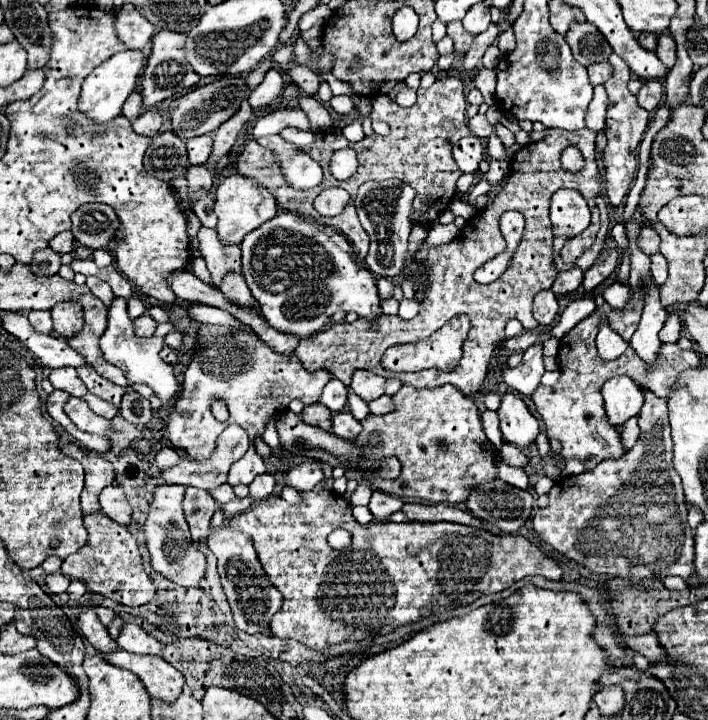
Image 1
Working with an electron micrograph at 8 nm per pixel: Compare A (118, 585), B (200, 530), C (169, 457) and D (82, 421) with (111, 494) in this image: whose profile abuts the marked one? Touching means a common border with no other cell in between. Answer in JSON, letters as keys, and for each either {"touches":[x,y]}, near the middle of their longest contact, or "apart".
{"A":{"touches":[112,519]},"B":"apart","C":"apart","D":"apart"}

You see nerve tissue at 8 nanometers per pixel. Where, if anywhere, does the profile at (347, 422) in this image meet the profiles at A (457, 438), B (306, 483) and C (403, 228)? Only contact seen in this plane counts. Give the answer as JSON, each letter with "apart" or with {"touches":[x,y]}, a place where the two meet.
{"A":{"touches":[359,432]},"B":"apart","C":"apart"}

